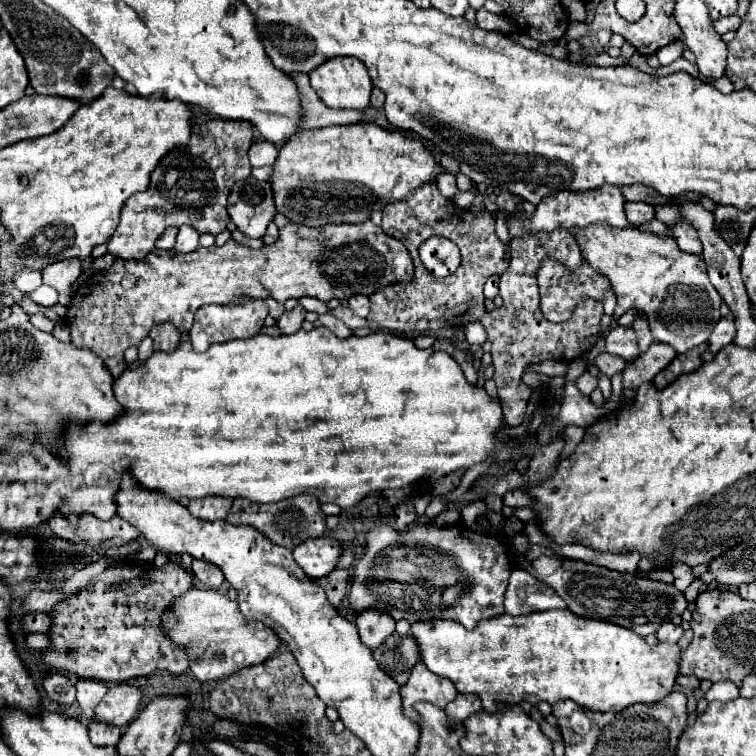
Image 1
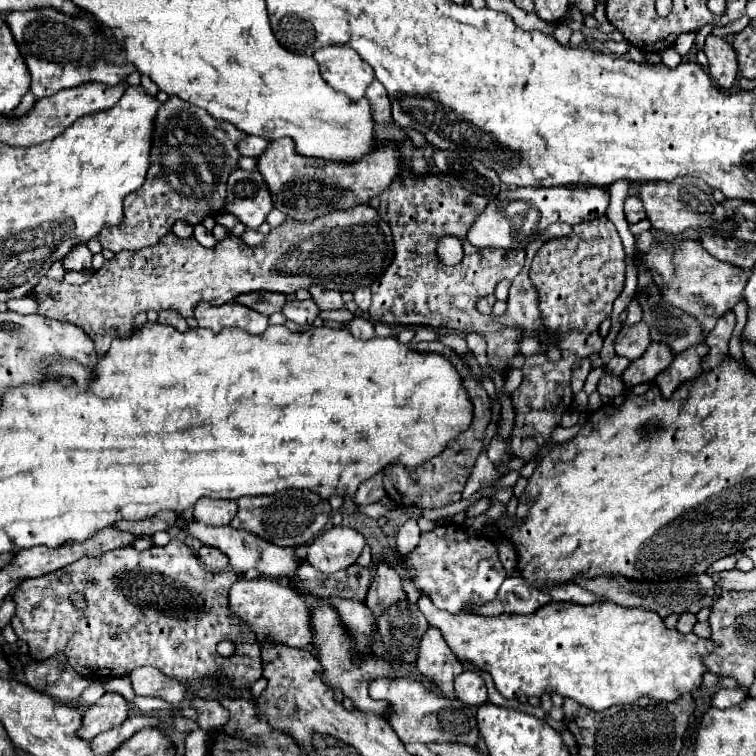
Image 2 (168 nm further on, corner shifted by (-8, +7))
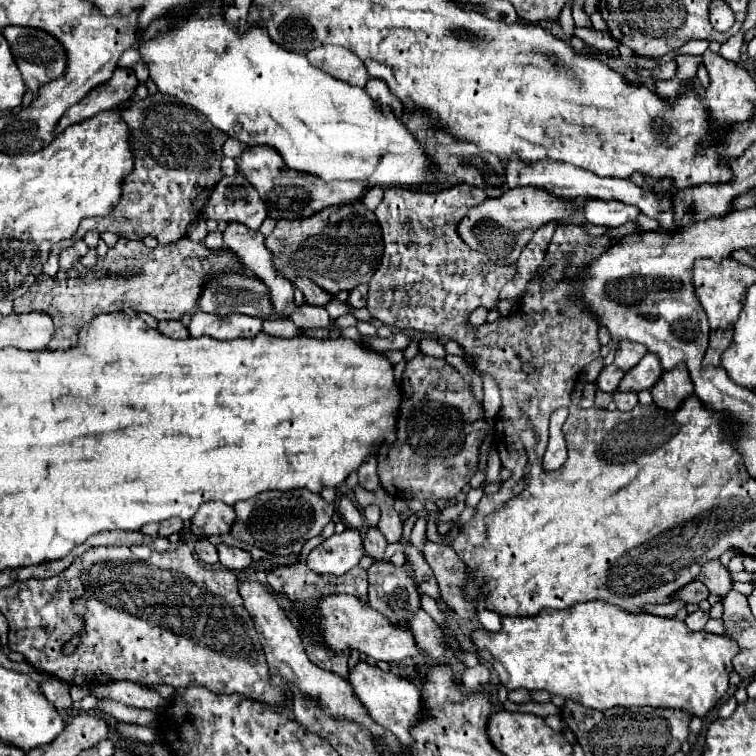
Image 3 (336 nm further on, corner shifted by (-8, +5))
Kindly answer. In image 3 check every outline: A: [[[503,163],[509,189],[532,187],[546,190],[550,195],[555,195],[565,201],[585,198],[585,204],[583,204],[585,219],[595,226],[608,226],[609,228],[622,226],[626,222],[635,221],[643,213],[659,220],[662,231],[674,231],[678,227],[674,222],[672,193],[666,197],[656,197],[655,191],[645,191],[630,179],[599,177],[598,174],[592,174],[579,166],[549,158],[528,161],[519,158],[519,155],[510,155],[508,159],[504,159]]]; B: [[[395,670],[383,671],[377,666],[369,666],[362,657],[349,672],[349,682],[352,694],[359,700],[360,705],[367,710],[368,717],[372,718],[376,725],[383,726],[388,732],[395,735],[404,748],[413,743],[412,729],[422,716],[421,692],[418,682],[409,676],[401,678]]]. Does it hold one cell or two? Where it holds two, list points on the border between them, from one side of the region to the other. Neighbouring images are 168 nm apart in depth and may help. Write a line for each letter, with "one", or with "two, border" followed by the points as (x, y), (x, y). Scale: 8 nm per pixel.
A: two, border (585, 199), (595, 197), (600, 199), (617, 199), (635, 205), (642, 212)
B: one

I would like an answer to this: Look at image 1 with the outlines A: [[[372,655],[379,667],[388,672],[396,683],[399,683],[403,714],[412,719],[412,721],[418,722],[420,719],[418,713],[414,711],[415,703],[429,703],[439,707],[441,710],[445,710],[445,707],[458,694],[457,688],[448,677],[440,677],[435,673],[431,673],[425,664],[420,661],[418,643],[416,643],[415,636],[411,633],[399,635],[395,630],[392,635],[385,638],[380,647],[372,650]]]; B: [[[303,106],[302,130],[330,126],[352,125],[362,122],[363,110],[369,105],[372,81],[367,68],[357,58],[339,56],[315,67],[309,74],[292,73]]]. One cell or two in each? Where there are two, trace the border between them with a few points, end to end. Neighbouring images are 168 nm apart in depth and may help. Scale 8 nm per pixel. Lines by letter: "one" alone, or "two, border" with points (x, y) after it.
A: two, border (419, 659), (412, 667), (407, 680), (400, 686)
B: two, border (308, 74), (310, 87), (324, 104), (332, 108), (353, 109), (362, 112)

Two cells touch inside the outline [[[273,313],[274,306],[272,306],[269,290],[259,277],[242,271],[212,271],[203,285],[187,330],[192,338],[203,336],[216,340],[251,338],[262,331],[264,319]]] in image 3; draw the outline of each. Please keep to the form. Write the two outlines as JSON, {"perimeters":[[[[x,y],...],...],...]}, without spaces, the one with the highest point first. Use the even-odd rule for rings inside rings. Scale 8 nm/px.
{"perimeters":[[[[212,271],[204,283],[198,298],[196,310],[214,316],[224,317],[230,314],[266,319],[274,313],[271,297],[267,286],[256,275],[245,274],[242,271]]],[[[195,310],[192,315],[191,322],[187,326],[188,334],[192,338],[203,336],[216,340],[251,338],[262,331],[261,327],[264,322],[262,318],[238,313],[219,317]]]]}

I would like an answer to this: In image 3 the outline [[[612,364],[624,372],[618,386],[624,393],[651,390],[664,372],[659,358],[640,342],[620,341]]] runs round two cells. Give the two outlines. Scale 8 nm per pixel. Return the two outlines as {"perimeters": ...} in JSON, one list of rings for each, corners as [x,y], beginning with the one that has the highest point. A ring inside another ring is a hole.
{"perimeters":[[[[620,341],[612,364],[622,372],[627,372],[639,364],[647,352],[647,347],[640,342]]],[[[647,352],[641,358],[639,364],[633,366],[631,370],[624,372],[618,391],[638,393],[642,390],[651,390],[653,385],[661,378],[663,372],[659,358],[655,357],[655,354],[652,352]]]]}

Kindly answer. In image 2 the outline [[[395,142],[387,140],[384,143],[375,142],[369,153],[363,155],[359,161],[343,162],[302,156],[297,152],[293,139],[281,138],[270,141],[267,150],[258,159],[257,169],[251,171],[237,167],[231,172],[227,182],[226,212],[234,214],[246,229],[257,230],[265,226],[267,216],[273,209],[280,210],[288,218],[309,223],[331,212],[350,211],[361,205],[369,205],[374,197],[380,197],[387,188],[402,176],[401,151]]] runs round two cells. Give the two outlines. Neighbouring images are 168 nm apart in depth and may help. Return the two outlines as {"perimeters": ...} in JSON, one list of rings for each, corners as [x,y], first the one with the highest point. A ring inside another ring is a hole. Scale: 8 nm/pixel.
{"perimeters":[[[[286,137],[270,141],[267,150],[258,159],[257,169],[262,172],[271,191],[274,209],[280,210],[288,218],[309,223],[322,216],[330,215],[331,212],[350,211],[361,205],[369,205],[370,200],[374,197],[383,195],[383,192],[387,191],[396,178],[402,176],[403,166],[401,166],[401,151],[399,150],[400,148],[395,142],[387,140],[384,143],[375,142],[371,151],[363,155],[359,161],[325,160],[324,158],[302,156],[297,152],[293,139]]],[[[237,167],[227,182],[226,212],[234,214],[246,229],[265,226],[267,216],[274,209],[274,200],[262,172]]]]}

